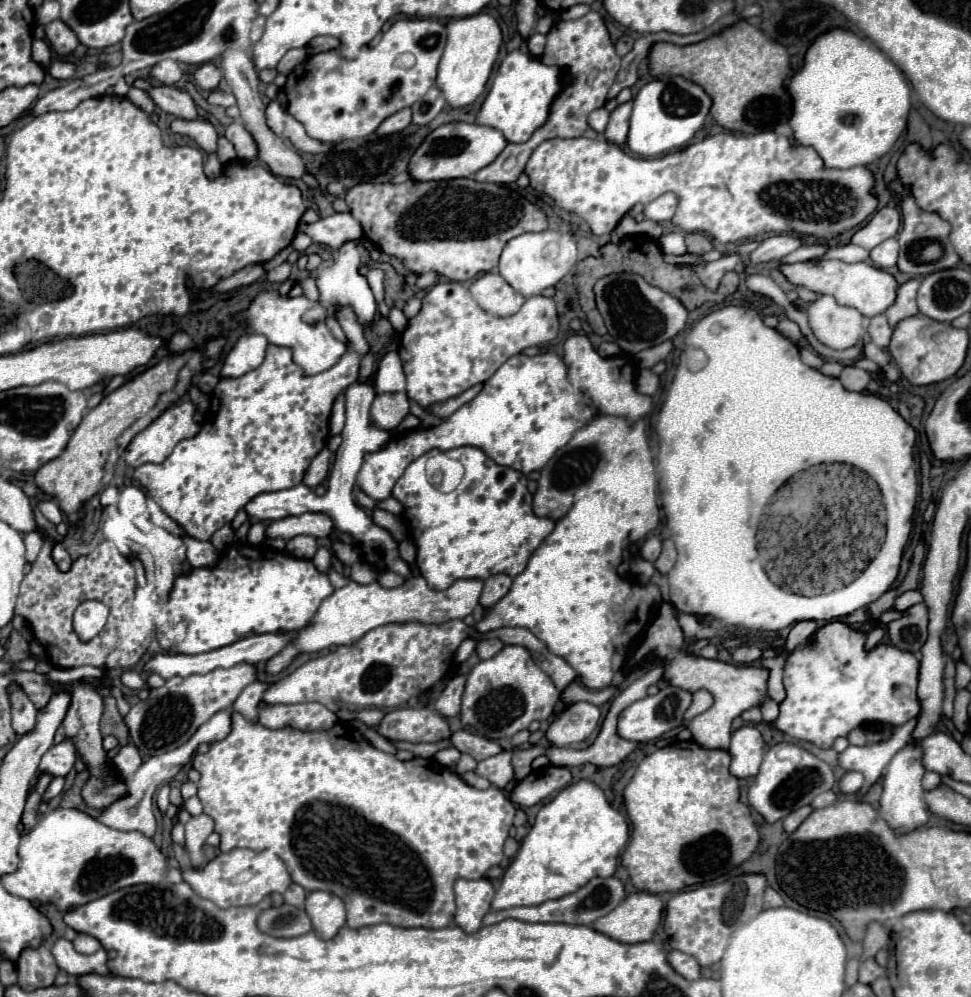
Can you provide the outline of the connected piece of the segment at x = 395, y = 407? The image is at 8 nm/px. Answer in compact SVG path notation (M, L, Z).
M405 392L377 394L369 414L377 428L385 432L393 432L401 424L401 420L409 414L409 398Z

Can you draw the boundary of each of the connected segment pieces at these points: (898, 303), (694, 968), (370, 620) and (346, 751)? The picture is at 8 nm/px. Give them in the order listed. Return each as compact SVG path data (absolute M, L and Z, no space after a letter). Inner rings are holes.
M909 280L905 282L903 286L899 286L897 290L897 300L893 304L893 308L889 308L885 312L889 324L895 328L901 320L905 318L911 318L911 316L917 316L919 314L919 308L917 308L917 302L915 302L915 296L917 296L917 288L919 288L919 280Z
M671 950L667 954L667 962L671 964L671 968L675 968L677 974L681 974L687 980L697 980L701 976L701 966L689 954L683 954L679 950Z
M411 576L405 580L401 588L381 588L377 582L371 584L357 584L349 582L343 588L337 588L329 600L321 602L321 608L315 612L313 620L305 628L301 628L287 646L267 660L265 672L275 676L283 672L299 654L321 652L323 648L331 646L351 646L359 638L363 638L369 630L383 626L383 624L405 624L405 622L421 622L421 624L443 624L453 618L465 618L477 606L481 596L483 582L481 580L457 580L451 588L437 592L431 590L423 576Z
M233 712L233 732L217 742L211 744L207 754L197 754L193 758L193 768L201 772L201 780L197 784L199 800L203 804L203 812L209 814L215 820L215 832L221 836L221 852L231 852L233 848L251 848L251 850L265 850L273 848L279 852L279 858L289 868L289 874L295 884L303 886L307 892L325 890L335 896L341 896L345 902L345 926L349 928L363 928L373 924L393 924L401 928L429 928L429 930L441 930L441 928L455 928L455 895L453 884L459 878L483 878L485 872L491 866L497 866L503 860L503 844L509 836L509 828L513 824L513 804L505 796L501 788L487 788L477 790L455 772L449 772L445 766L437 764L433 766L433 760L425 758L413 758L407 762L397 760L391 754L385 754L371 746L363 734L351 726L349 722L337 722L335 728L327 732L299 732L293 728L283 730L269 730L261 724L253 724L245 720L239 712Z

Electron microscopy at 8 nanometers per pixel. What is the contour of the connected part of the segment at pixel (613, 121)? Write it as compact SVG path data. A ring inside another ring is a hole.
M625 102L621 106L615 108L615 112L609 118L607 130L605 130L605 138L613 144L625 144L627 142L627 118L631 116L631 102Z

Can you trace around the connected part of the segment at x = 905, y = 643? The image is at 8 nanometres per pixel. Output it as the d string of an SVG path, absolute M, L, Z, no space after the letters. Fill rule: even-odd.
M915 604L909 610L905 610L905 616L901 620L889 622L889 638L895 648L919 654L921 646L927 640L927 606L925 604Z

